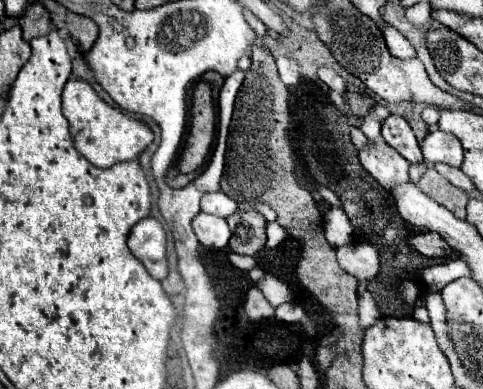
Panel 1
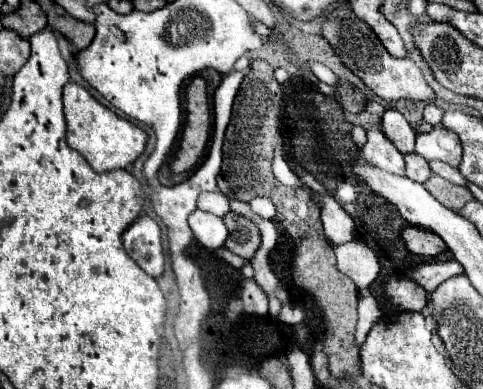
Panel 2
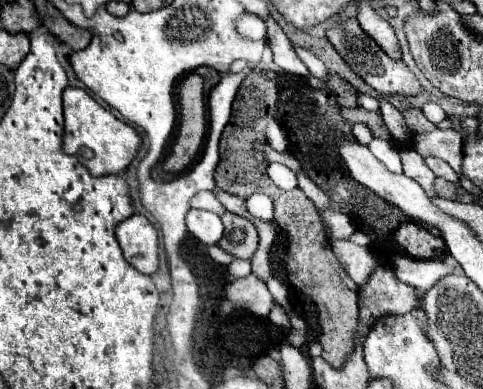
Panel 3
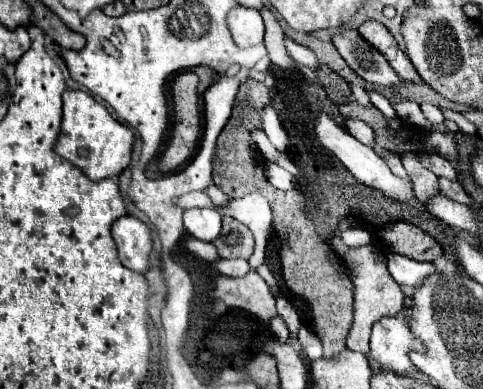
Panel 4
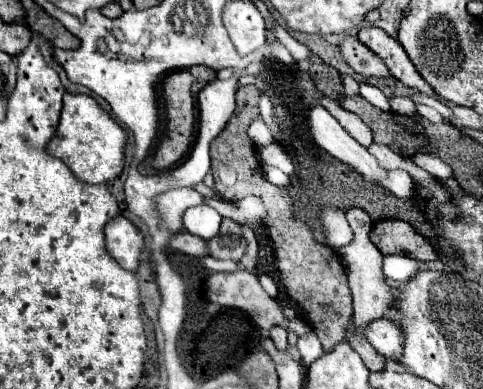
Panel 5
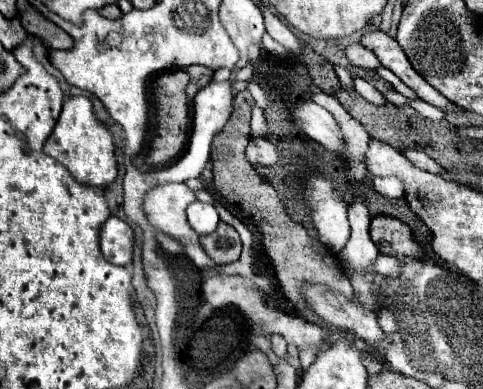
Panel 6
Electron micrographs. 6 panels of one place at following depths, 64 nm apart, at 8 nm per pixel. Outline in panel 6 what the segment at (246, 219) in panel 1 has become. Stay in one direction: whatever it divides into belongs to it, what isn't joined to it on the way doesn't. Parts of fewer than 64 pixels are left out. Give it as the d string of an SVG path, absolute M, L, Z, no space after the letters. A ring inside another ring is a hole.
M220 222L216 232L208 234L208 236L200 236L200 244L202 244L204 252L216 264L236 262L240 258L240 250L242 250L242 242L240 242L238 232L226 222Z

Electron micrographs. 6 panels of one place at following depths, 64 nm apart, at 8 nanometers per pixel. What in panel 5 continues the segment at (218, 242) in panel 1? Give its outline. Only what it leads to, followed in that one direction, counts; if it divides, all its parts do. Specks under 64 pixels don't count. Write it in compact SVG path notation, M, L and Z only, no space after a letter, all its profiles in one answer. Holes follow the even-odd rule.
M200 204L200 206L192 206L184 212L184 228L194 234L200 236L202 240L210 240L212 236L216 236L216 232L220 230L220 220L222 216L212 210L208 204Z

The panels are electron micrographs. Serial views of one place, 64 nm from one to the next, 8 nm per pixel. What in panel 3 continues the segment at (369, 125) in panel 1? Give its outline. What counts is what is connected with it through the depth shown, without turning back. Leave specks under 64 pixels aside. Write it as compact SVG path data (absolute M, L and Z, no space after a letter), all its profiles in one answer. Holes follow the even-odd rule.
M372 138L368 144L368 150L394 174L402 174L402 160L400 160L400 150L394 144L388 144L380 138Z

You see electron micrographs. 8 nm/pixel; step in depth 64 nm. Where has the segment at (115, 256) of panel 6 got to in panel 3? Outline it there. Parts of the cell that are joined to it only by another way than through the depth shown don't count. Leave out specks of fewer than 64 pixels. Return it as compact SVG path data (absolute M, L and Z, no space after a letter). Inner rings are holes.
M140 214L130 216L116 228L116 238L124 252L124 258L140 272L154 274L160 268L158 260L158 230Z

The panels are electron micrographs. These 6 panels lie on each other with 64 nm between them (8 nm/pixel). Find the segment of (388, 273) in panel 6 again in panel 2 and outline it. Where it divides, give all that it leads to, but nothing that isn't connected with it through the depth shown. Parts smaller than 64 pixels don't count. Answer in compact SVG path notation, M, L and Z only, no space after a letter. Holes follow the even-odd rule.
M450 260L448 264L434 264L434 262L432 264L420 264L414 270L406 272L406 276L410 276L420 286L424 286L428 290L428 294L434 292L448 278L454 278L460 274L464 274L464 268L456 260Z

